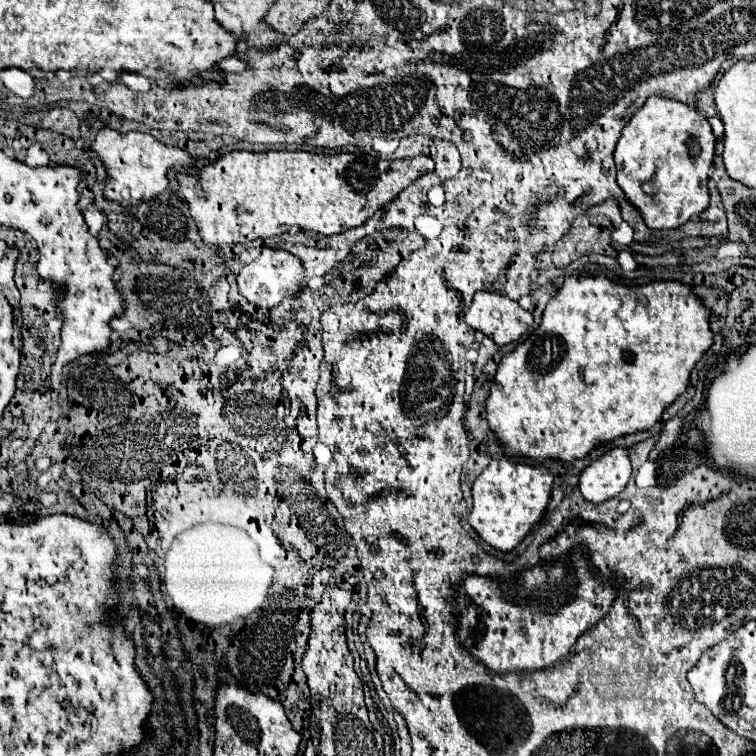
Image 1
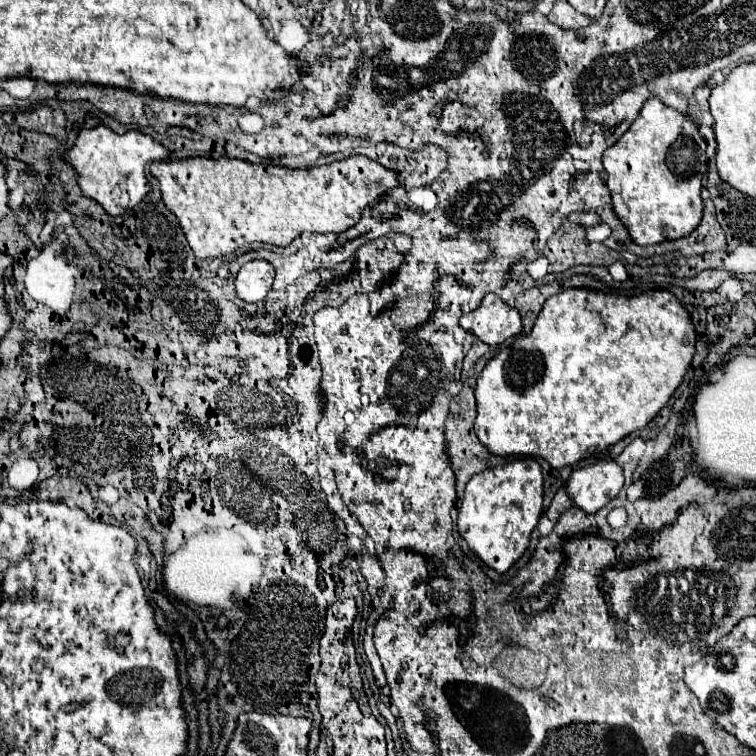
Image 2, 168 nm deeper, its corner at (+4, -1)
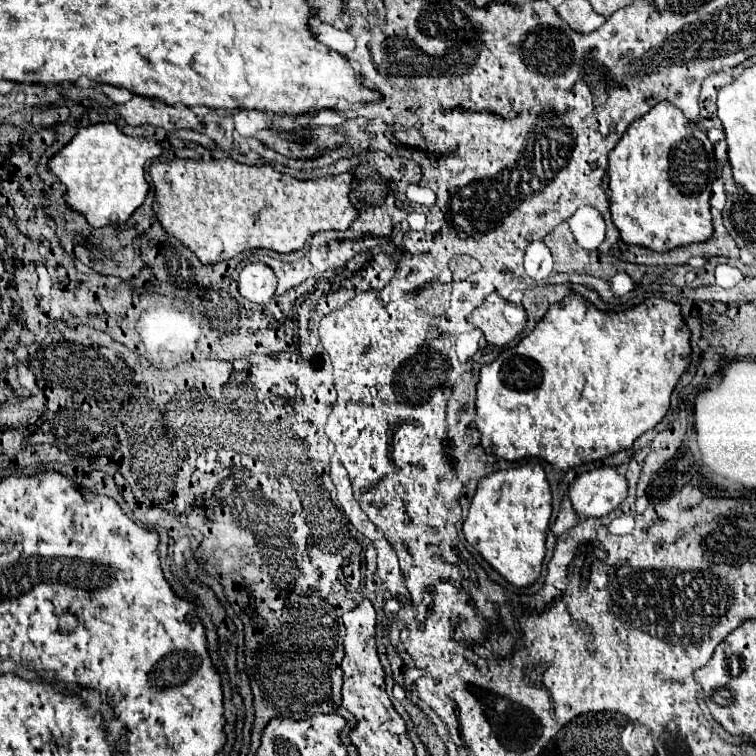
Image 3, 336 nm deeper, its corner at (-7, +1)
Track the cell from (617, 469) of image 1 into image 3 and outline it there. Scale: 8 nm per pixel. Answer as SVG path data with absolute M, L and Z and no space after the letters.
M613 466L589 470L571 484L569 498L579 516L607 516L627 498L627 478Z

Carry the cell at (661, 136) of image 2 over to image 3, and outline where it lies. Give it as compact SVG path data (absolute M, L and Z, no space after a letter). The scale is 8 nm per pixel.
M663 100L645 116L635 120L619 144L609 154L609 200L611 218L627 244L645 246L655 252L667 252L677 246L705 242L713 234L711 224L711 184L715 180L713 144L695 122L687 120L679 108Z

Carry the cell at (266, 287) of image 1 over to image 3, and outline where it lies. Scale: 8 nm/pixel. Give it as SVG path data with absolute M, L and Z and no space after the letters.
M253 262L245 266L239 274L239 292L255 304L267 304L277 290L275 272L263 262Z

